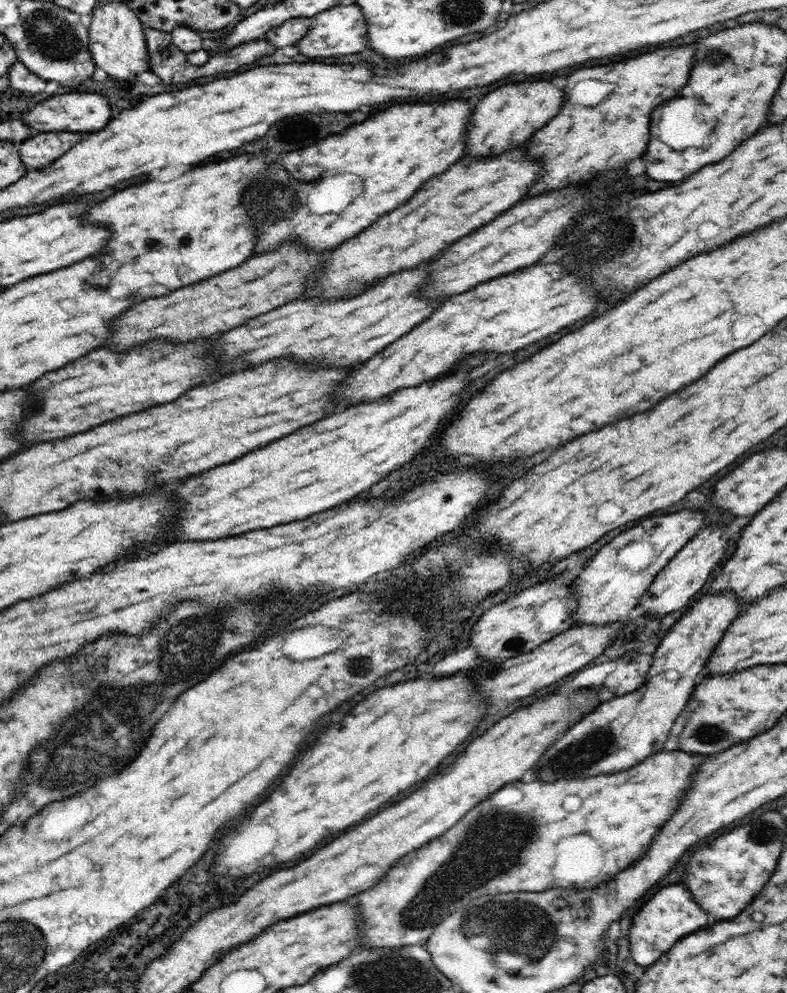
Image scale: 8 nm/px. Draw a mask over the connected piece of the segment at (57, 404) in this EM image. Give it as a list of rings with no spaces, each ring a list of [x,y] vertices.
[[[164,338],[150,340],[130,352],[112,352],[108,348],[94,350],[78,358],[74,366],[54,370],[38,378],[28,390],[34,390],[34,416],[30,414],[20,434],[26,440],[54,440],[72,436],[108,420],[142,412],[150,406],[166,404],[206,382],[216,372],[216,360],[208,354],[208,340],[192,340],[172,344]]]

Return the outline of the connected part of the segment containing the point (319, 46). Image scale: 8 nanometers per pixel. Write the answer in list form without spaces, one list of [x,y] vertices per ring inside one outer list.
[[[356,3],[350,5],[338,5],[320,12],[313,17],[311,27],[296,43],[300,54],[314,58],[314,56],[344,56],[344,54],[354,54],[354,52],[362,52],[368,48],[366,42],[366,26],[364,26],[364,16],[360,14],[361,10]]]

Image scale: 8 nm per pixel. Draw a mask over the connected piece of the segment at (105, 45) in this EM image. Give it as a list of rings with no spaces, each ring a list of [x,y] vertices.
[[[98,2],[89,26],[89,49],[95,64],[118,82],[132,82],[140,72],[150,71],[145,26],[138,15],[121,2]]]

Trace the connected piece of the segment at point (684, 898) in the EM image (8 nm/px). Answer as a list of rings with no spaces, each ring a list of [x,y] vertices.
[[[666,886],[662,888],[648,904],[642,906],[642,910],[632,918],[630,928],[630,950],[634,956],[634,962],[640,966],[652,966],[664,952],[668,952],[676,940],[680,940],[686,934],[692,934],[706,926],[706,912],[698,906],[698,902],[692,898],[686,886]]]

